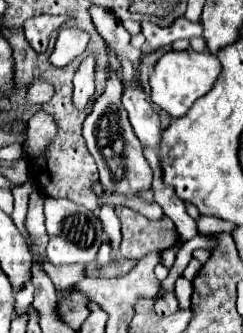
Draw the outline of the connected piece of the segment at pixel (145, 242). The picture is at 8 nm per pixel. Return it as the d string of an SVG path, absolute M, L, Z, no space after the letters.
M126 206L116 208L116 214L122 222L120 254L124 258L142 258L142 252L166 250L166 242L158 242L158 236L154 236L152 220L148 220L146 216L142 216Z

